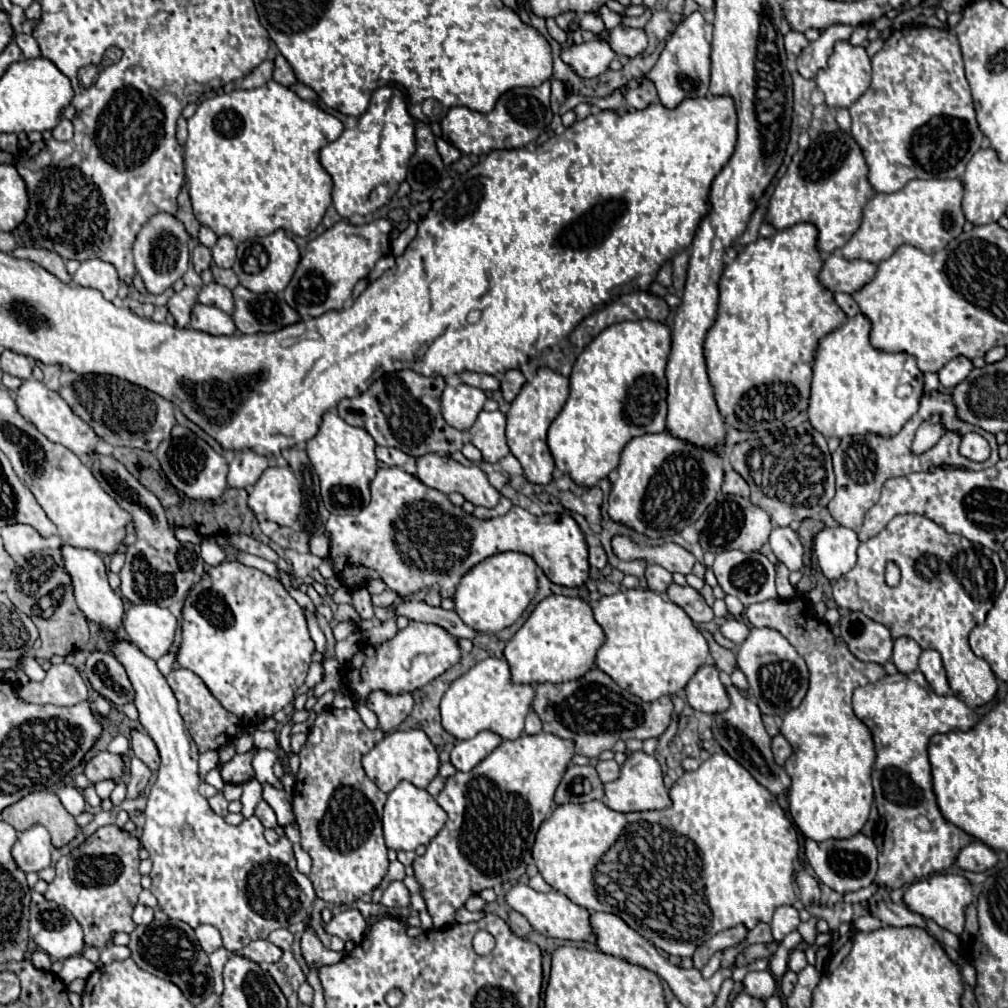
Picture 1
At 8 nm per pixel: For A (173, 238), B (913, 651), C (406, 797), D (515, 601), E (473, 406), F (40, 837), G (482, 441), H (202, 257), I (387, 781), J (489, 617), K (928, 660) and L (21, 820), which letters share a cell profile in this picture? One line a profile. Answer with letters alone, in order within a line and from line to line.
A
B
C
D J
E
F
G
H
I
K
L

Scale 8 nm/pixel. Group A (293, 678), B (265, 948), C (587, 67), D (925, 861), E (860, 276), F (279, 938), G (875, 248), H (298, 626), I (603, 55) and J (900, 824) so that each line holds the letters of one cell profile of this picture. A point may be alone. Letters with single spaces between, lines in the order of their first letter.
A H
B
C I
D J
E
F
G

